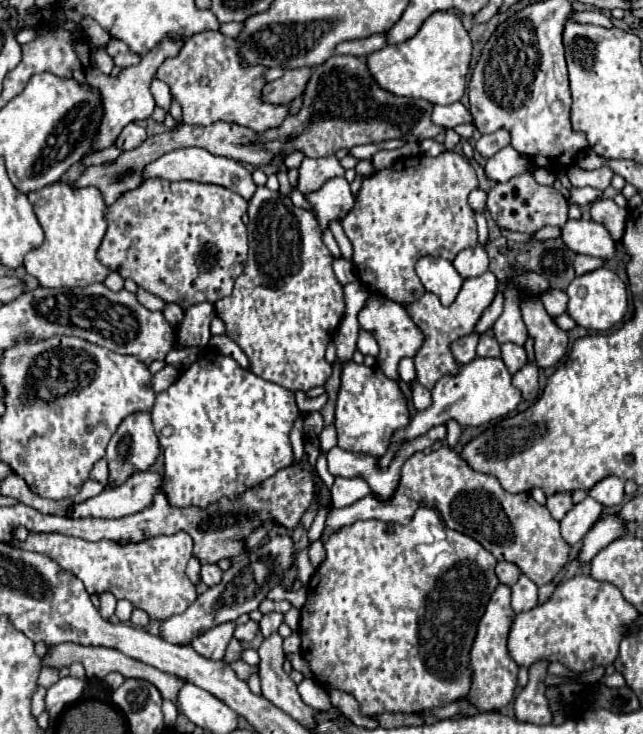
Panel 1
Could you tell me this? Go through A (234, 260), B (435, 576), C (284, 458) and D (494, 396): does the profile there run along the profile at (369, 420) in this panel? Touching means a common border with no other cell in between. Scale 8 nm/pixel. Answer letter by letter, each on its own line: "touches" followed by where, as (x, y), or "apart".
A: apart
B: apart
C: apart
D: touches (393, 434)

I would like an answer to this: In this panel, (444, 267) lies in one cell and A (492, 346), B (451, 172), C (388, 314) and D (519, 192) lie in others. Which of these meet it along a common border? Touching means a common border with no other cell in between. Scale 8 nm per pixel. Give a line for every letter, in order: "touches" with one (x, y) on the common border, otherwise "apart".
A: apart
B: touches (422, 257)
C: apart
D: apart

